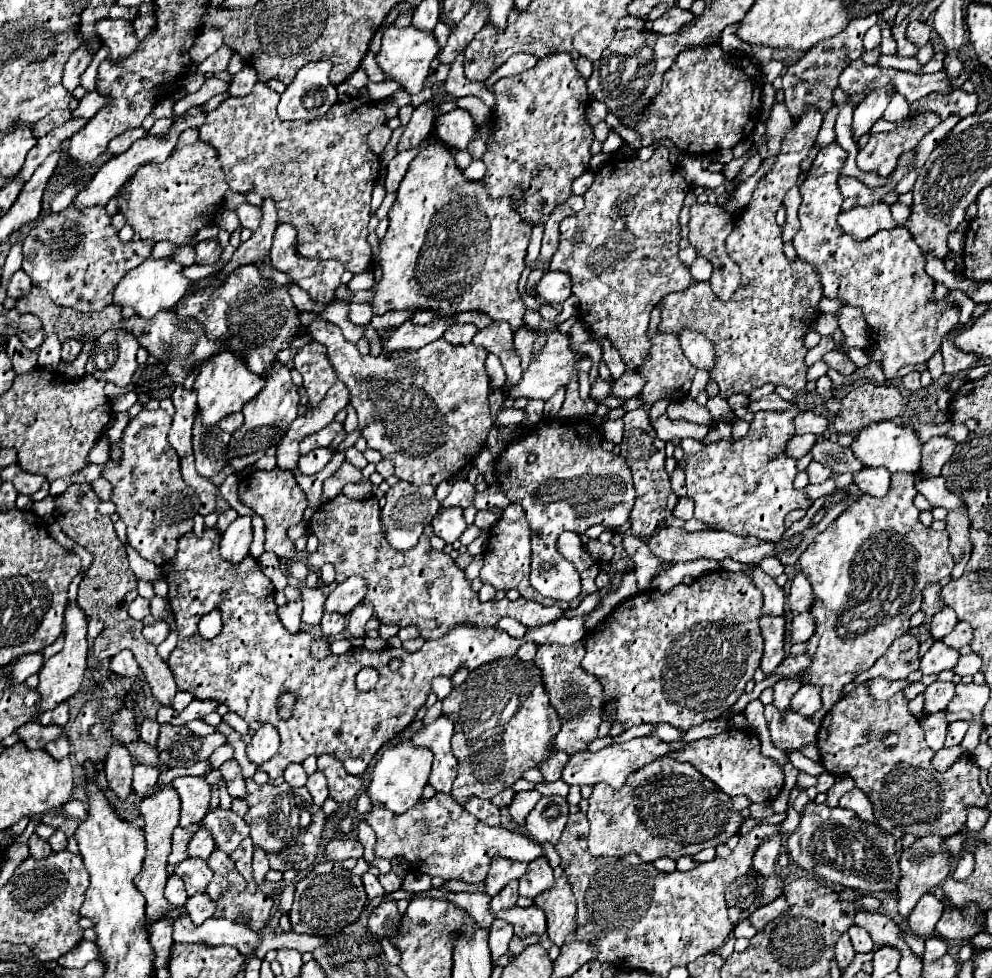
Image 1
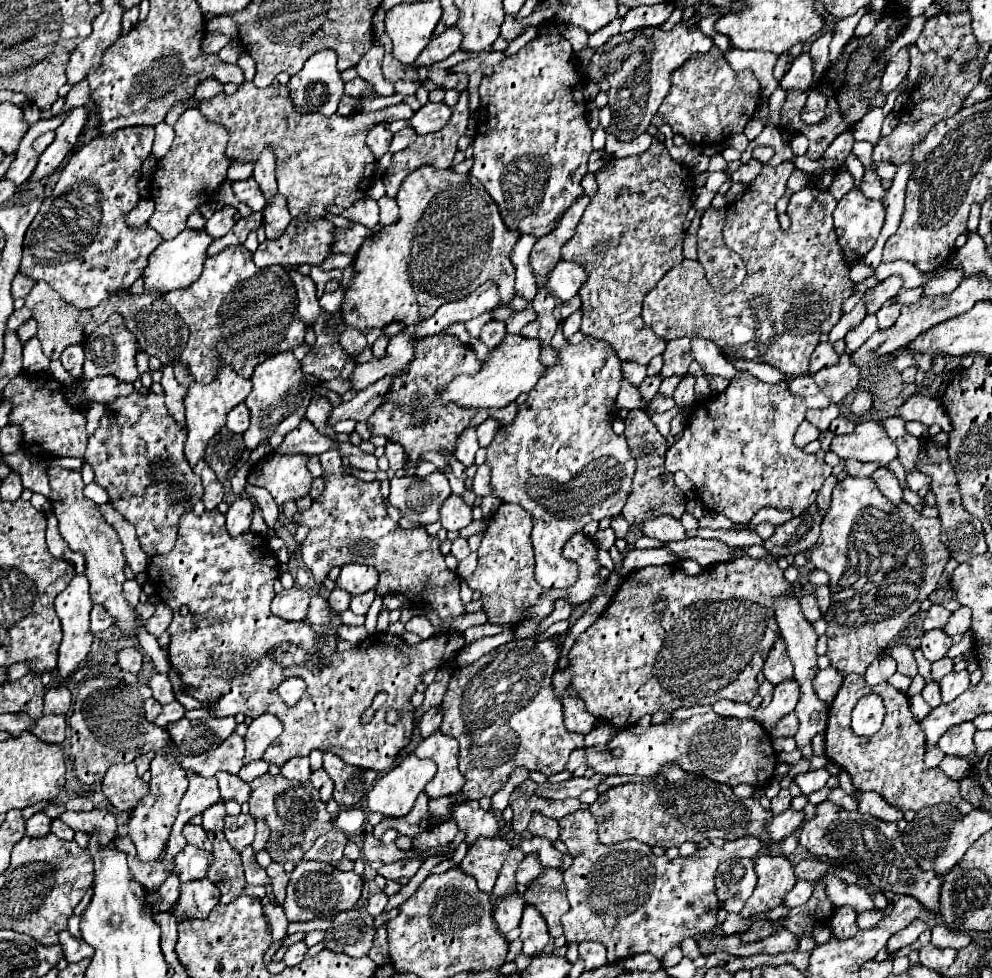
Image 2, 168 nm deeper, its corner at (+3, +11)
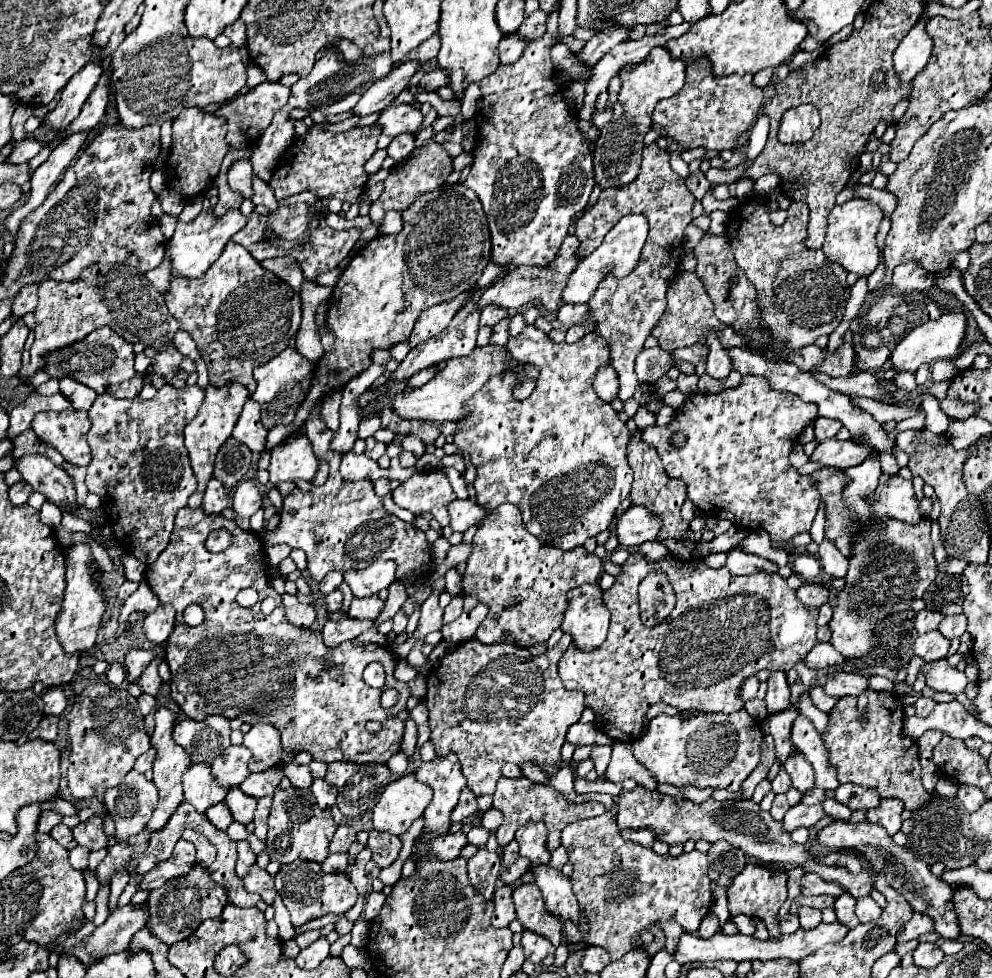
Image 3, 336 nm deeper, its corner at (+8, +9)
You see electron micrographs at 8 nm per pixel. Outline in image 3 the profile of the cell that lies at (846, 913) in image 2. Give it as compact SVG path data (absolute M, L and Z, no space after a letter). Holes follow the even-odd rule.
M842 894L836 902L834 902L834 910L836 910L836 916L838 916L838 922L848 926L848 928L854 928L858 924L858 918L854 914L854 904L856 900L850 896L850 894Z

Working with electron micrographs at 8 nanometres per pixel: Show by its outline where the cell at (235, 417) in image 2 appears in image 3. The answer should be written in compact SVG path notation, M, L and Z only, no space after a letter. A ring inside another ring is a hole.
M246 400L246 404L244 404L240 416L238 416L238 424L234 426L232 436L236 440L240 440L242 444L246 444L252 452L260 454L264 450L266 434L268 434L268 430L260 422L258 404L254 400Z

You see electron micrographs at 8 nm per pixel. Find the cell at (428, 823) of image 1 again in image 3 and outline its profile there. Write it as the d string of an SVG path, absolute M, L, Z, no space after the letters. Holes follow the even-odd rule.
M534 864L532 868L536 886L540 888L546 908L566 920L578 918L578 900L572 892L570 876L564 876L562 870L552 868L550 864Z

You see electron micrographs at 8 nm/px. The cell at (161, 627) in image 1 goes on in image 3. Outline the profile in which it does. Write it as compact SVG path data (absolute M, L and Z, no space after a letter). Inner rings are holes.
M160 604L154 612L150 612L146 616L144 634L154 646L166 642L166 638L172 634L174 616L176 616L176 612L174 612L172 604Z

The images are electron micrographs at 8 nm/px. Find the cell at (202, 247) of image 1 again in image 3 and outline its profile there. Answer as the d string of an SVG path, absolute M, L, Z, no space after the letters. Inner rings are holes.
M218 172L218 176L216 176L216 186L218 186L218 204L214 206L214 216L222 218L228 210L240 208L240 204L242 204L244 198L242 198L238 192L232 192L232 190L228 188L226 172L224 172L224 174Z

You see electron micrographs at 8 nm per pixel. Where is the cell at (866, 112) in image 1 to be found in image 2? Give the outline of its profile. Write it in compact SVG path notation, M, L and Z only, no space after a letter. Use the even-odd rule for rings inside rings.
M905 46L889 60L885 74L881 78L881 94L893 92L905 80L907 72L909 72L909 64L911 64L909 62L909 46Z

